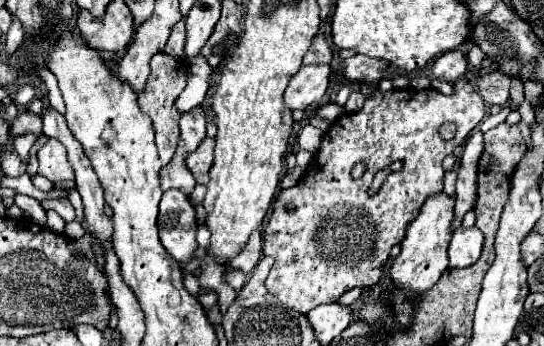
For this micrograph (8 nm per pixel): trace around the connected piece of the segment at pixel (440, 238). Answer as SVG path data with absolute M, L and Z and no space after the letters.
M438 192L434 196L428 196L426 202L422 204L418 216L414 218L414 222L410 222L408 228L406 228L406 238L400 244L402 252L396 256L396 260L392 264L392 270L390 270L394 286L404 288L392 298L396 318L402 326L408 326L412 322L410 298L428 290L428 288L432 288L432 284L438 282L440 274L448 268L446 250L448 250L448 242L450 242L450 236L452 236L452 230L454 230L452 228L452 222L456 218L454 204L456 204L456 198L448 196L446 192Z

